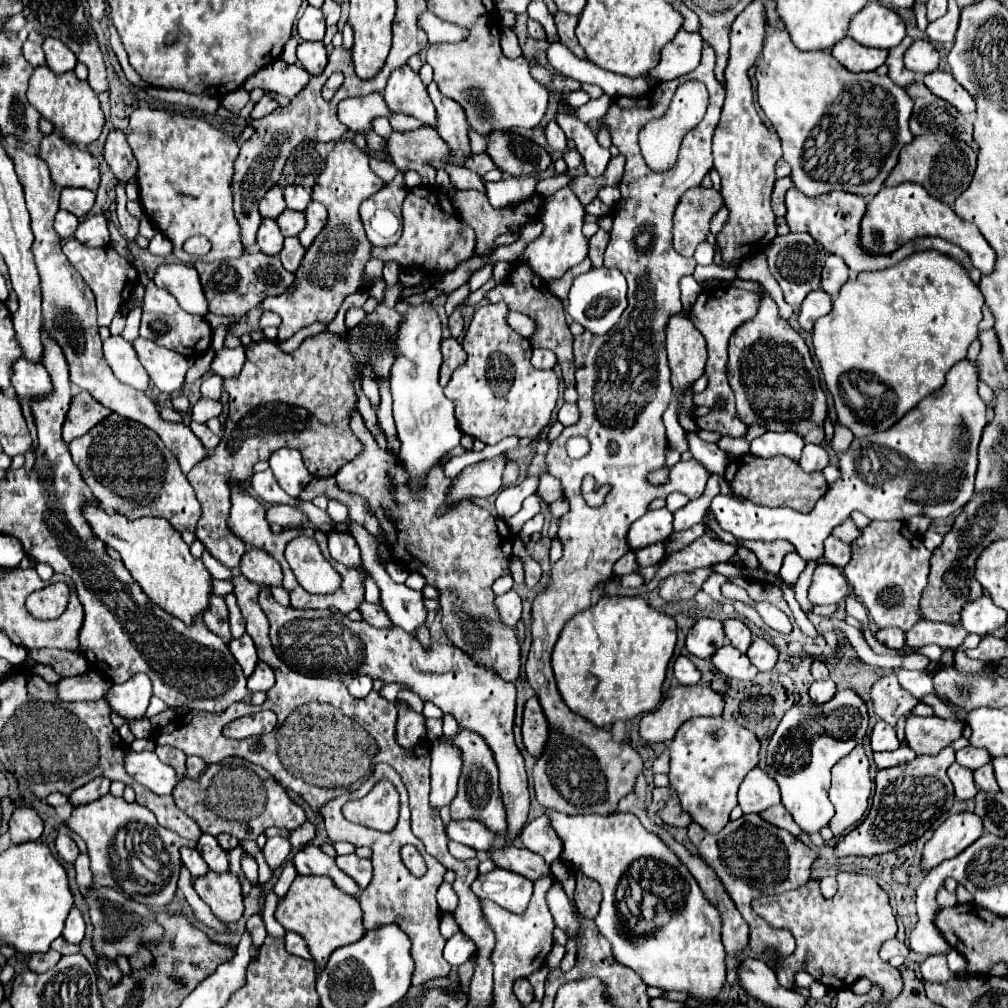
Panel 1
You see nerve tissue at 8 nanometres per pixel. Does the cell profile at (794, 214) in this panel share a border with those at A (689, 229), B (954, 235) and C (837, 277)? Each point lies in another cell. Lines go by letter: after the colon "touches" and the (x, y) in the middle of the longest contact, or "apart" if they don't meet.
A: apart
B: touches (912, 240)
C: touches (842, 259)

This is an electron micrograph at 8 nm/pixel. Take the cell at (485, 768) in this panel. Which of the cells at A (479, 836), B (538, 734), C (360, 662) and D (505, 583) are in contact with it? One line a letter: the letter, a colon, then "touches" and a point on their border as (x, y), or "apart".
A: touches (479, 822)
B: apart
C: touches (498, 771)
D: apart

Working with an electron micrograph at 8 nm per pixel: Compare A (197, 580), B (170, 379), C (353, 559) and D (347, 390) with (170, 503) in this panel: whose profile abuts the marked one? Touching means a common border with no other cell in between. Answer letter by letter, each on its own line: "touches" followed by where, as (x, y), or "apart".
A: touches (140, 516)
B: apart
C: apart
D: touches (197, 500)

